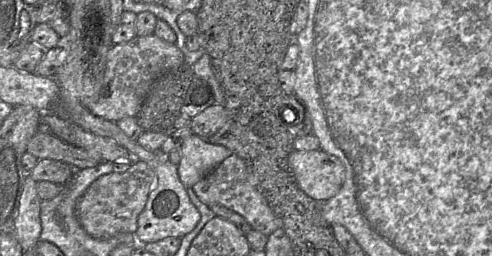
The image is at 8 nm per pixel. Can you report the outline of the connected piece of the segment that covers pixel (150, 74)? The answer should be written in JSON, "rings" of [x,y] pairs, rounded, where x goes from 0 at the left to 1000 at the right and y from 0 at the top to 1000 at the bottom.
{"rings":[[[313,133],[274,137],[260,164],[230,176],[217,211],[205,371],[179,430],[230,477],[258,457],[274,461],[311,320],[374,250],[372,199],[356,168],[337,164]]]}

